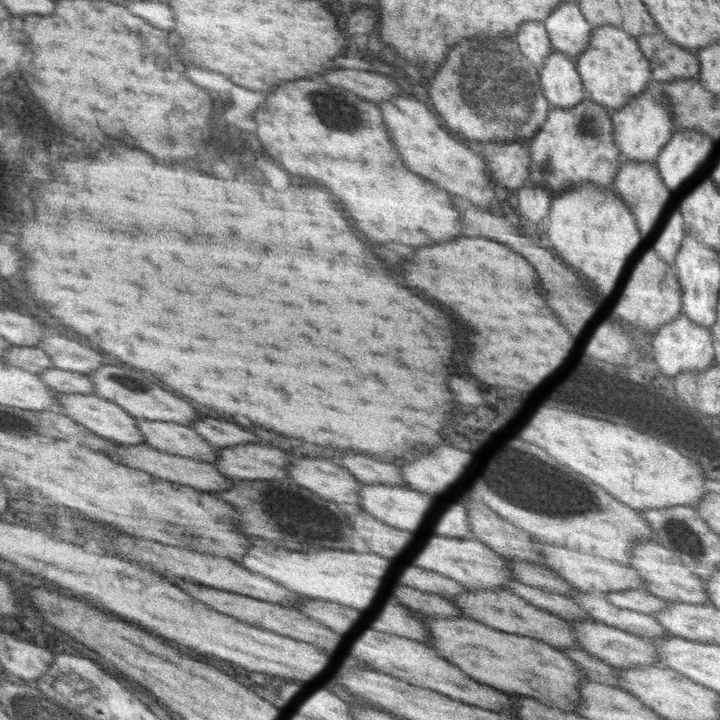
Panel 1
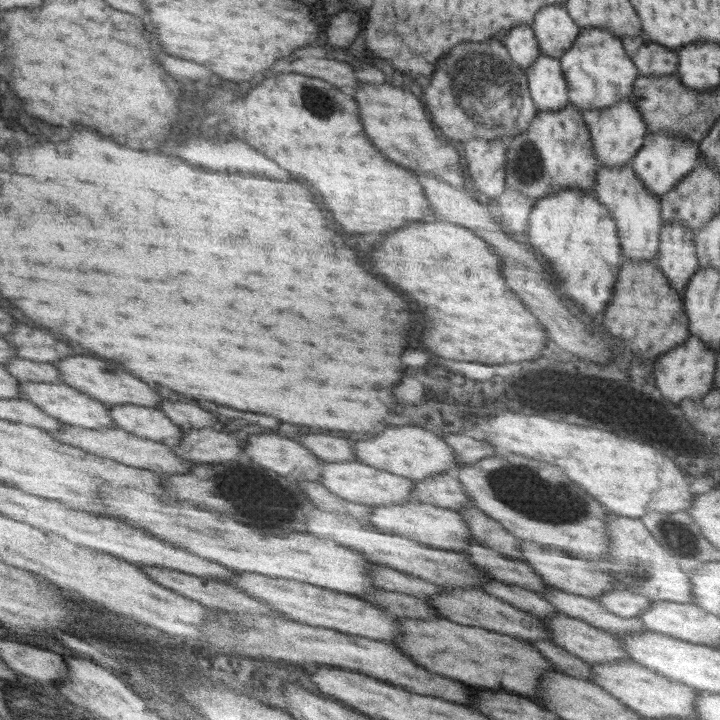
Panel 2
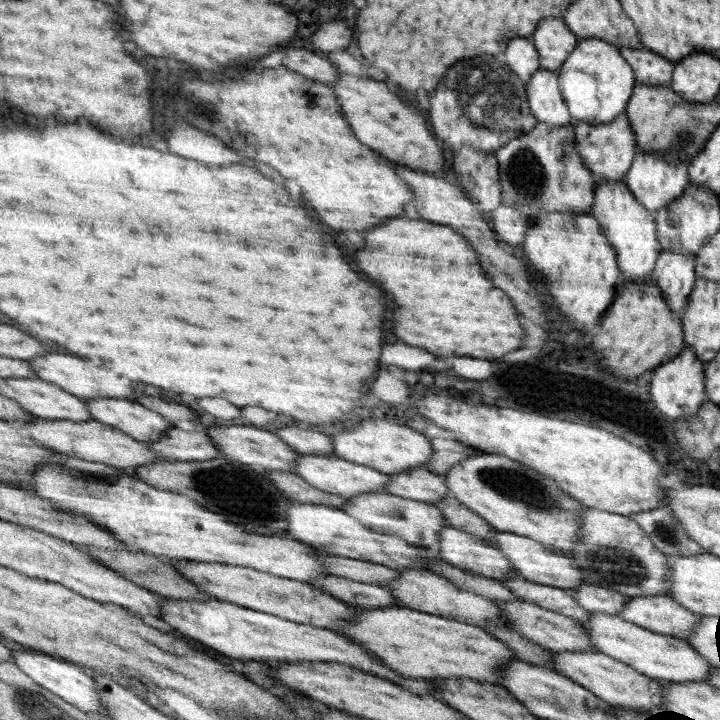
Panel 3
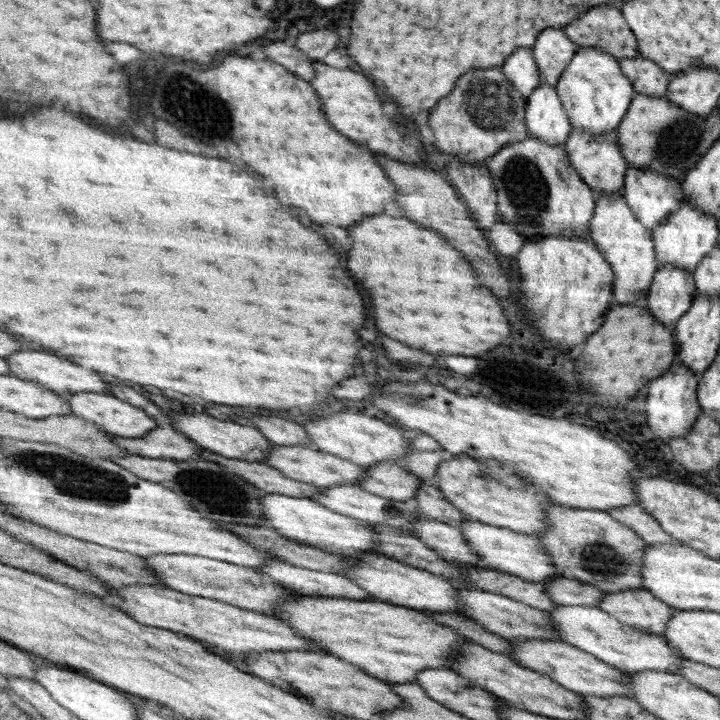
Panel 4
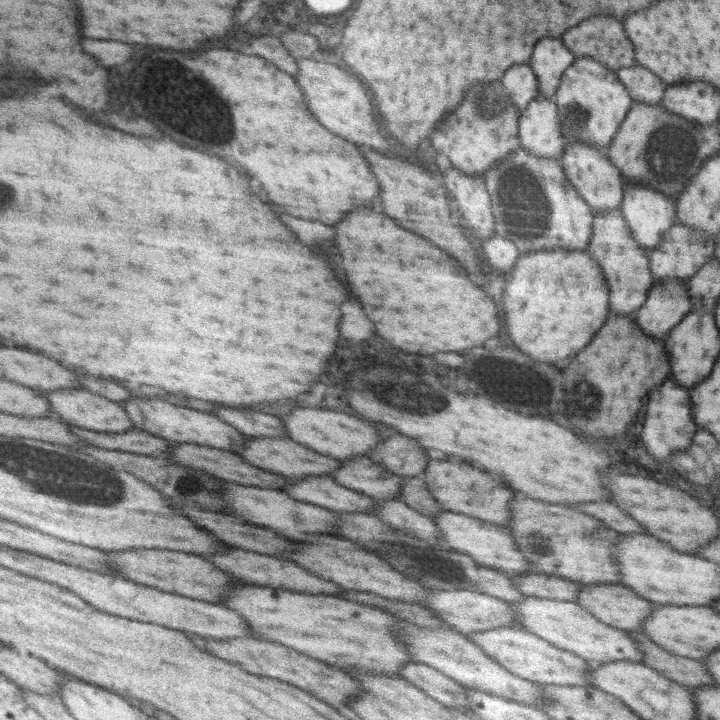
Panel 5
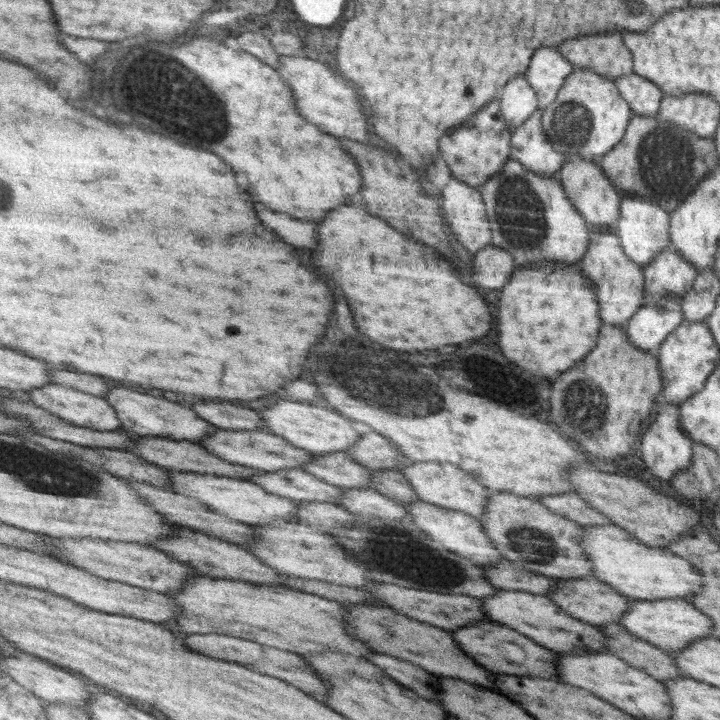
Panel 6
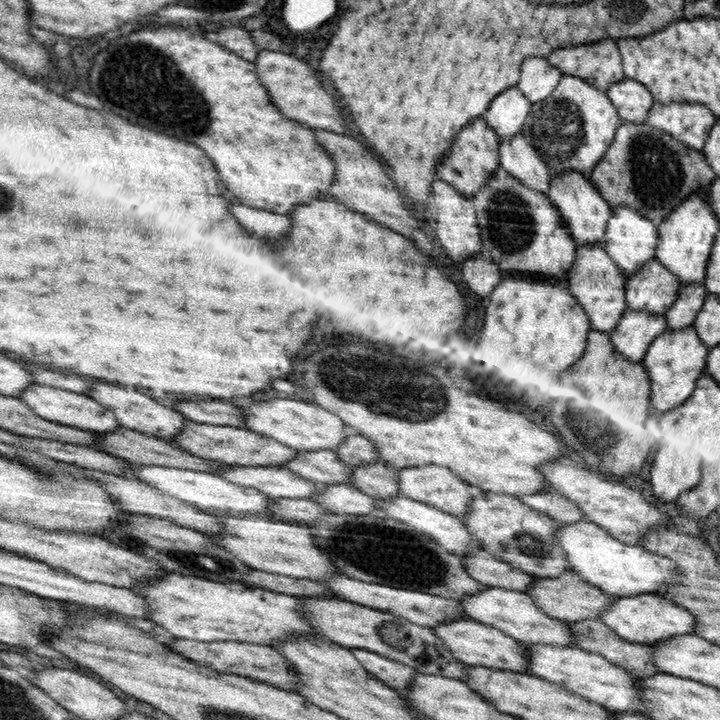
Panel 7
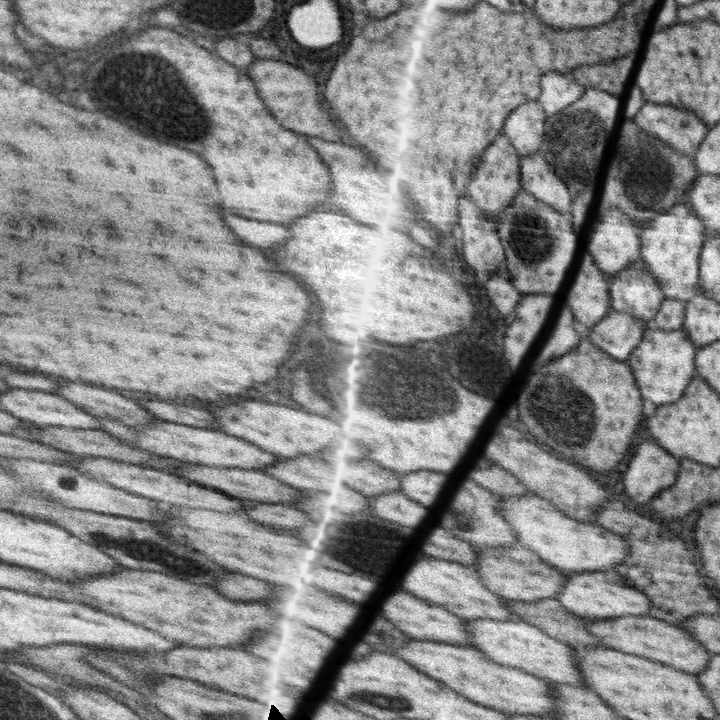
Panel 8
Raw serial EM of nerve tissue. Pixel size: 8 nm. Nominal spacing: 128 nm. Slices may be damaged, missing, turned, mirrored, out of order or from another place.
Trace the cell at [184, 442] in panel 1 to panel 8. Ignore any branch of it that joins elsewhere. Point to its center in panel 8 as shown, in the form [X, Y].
[35, 406]

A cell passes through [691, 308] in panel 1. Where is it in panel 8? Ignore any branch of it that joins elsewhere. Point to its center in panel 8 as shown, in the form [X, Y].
[666, 363]

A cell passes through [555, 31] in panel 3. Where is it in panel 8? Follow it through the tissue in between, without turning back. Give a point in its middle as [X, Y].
[559, 89]

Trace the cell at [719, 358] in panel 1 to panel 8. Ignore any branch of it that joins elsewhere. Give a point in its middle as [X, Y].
[698, 429]

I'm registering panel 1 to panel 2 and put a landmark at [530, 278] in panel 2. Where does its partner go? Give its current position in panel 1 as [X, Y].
[546, 291]

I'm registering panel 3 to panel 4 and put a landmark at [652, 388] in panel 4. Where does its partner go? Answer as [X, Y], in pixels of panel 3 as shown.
[652, 388]

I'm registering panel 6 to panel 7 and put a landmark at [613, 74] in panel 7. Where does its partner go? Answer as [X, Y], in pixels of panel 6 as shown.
[621, 77]

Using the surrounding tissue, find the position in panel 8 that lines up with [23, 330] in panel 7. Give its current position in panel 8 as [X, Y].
[18, 335]

